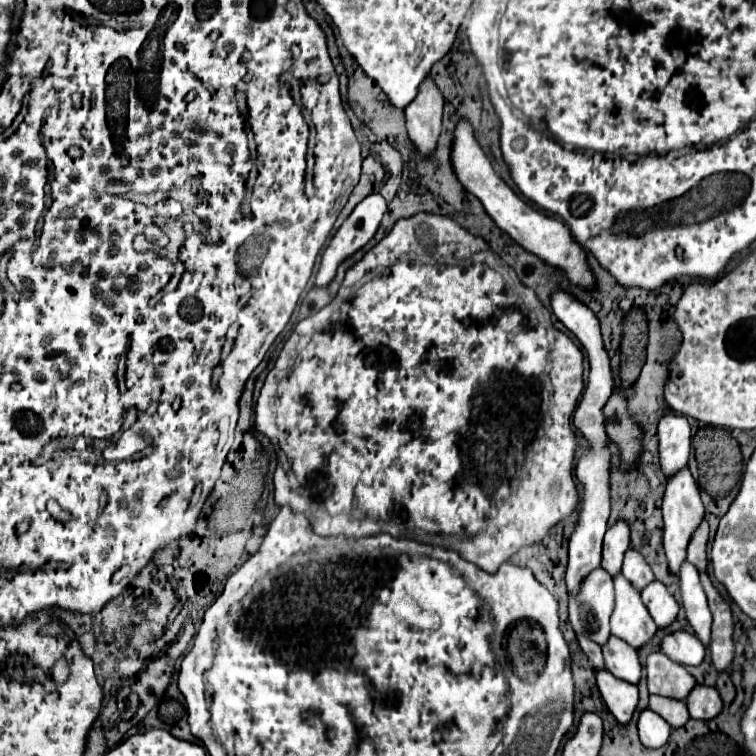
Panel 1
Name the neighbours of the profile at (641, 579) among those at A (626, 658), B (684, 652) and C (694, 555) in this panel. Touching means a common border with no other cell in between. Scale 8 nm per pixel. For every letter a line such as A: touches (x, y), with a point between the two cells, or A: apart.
A: apart
B: apart
C: apart

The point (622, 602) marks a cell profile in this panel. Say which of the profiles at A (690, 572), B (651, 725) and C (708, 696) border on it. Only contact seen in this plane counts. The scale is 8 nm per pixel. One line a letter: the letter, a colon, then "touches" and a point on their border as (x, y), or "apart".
A: apart
B: apart
C: apart

